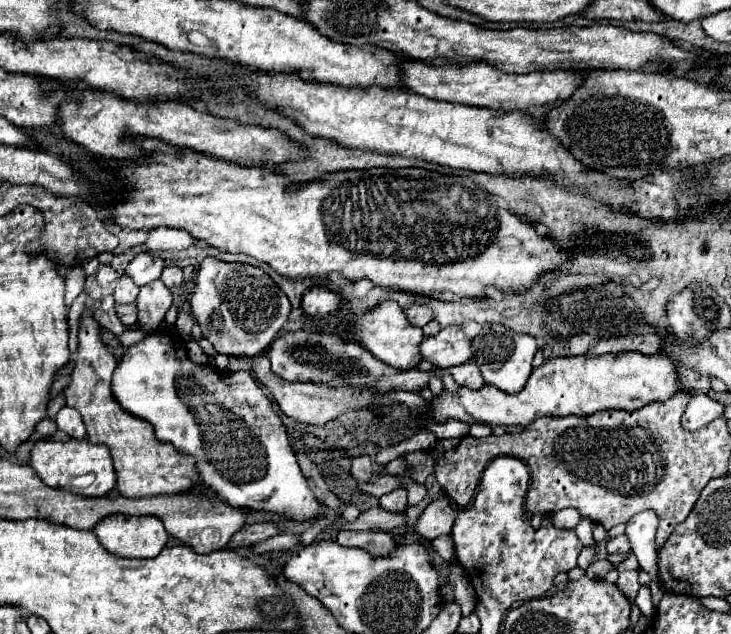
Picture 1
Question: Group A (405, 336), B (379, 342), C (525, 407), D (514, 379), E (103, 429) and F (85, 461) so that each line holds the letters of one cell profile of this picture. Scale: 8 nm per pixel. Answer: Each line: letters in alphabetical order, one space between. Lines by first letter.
A B
C
D
E
F

